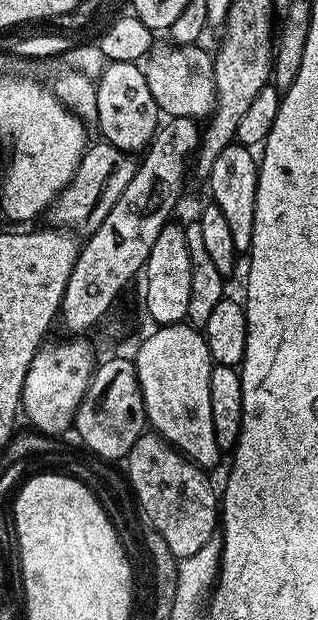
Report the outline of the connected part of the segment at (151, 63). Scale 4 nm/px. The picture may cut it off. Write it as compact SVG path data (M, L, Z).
M168 45L169 47L154 46L143 63L143 70L147 86L158 103L160 110L166 116L178 119L204 120L213 114L217 106L217 86L215 85L215 69L213 68L213 55L205 52L201 45Z

